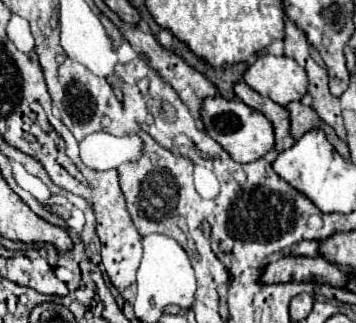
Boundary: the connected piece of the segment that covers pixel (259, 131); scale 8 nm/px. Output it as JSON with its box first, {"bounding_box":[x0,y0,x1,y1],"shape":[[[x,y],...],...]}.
{"bounding_box":[202,96,274,162],"shape":[[[222,96],[204,100],[204,108],[202,108],[202,122],[206,132],[236,160],[236,162],[254,162],[264,158],[266,152],[270,152],[274,148],[274,128],[270,124],[270,120],[242,104],[242,100],[226,100]]]}

